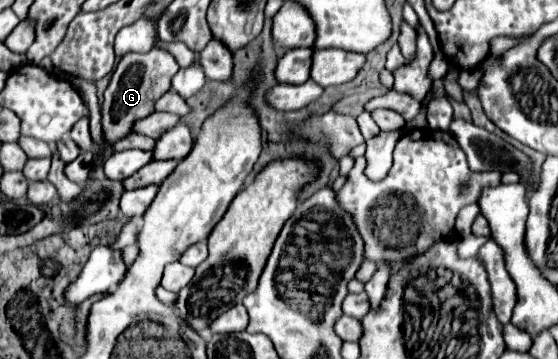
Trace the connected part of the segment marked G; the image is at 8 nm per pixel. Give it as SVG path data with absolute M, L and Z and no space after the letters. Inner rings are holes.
M152 48L146 54L136 54L136 52L124 54L118 66L114 68L110 84L104 92L104 102L102 102L104 140L108 140L108 144L114 144L116 140L132 132L136 120L152 114L154 102L170 90L170 80L176 72L178 72L178 64L174 56L164 48Z

